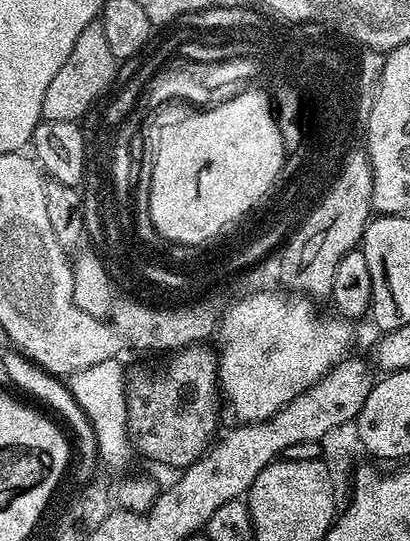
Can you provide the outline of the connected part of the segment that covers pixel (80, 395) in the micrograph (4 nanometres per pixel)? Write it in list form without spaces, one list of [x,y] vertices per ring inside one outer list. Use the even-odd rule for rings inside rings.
[[[119,360],[94,363],[94,367],[86,367],[71,374],[66,384],[78,407],[88,416],[92,424],[96,443],[99,449],[99,460],[112,469],[124,469],[128,460],[134,457],[134,449],[128,435],[128,400],[124,394],[126,388],[126,372],[119,365]]]

